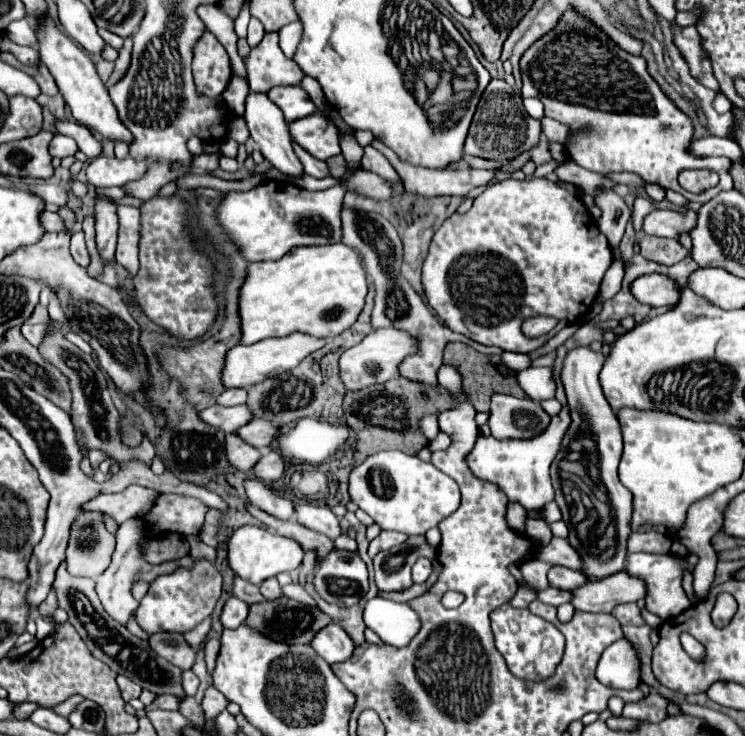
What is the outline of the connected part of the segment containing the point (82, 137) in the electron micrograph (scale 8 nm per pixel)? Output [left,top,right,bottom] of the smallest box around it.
[55,119,103,159]

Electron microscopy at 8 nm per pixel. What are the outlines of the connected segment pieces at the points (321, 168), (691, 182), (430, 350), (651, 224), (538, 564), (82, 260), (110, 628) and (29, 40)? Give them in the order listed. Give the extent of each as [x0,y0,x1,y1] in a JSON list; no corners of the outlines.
[[293,145,329,179],[679,170,717,193],[341,209,471,385],[643,209,695,237],[519,559,551,589],[71,233,89,267],[53,563,185,697],[7,19,37,47]]

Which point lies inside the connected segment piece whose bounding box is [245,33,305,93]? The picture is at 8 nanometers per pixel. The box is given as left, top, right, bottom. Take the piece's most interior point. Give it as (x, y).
(267, 66)

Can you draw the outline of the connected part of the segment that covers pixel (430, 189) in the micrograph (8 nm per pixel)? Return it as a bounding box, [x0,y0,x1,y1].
[373,141,495,197]

